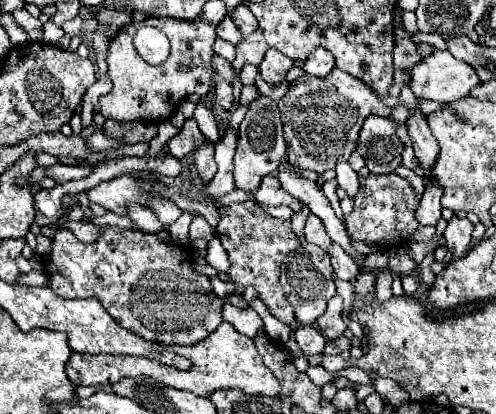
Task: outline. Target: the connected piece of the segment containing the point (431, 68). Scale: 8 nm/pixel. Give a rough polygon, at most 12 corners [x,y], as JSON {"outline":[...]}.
{"outline":[[434,50],[412,68],[412,92],[448,104],[480,82],[472,66]]}

